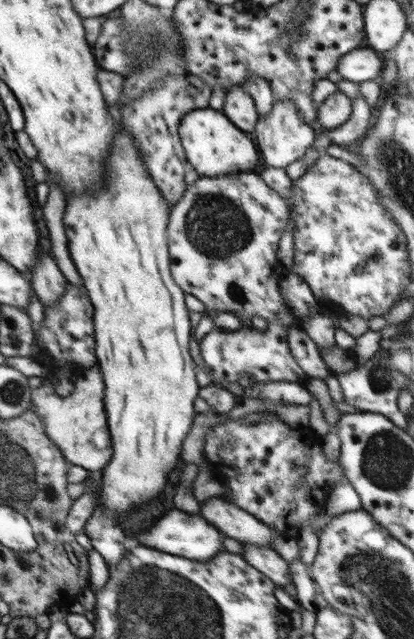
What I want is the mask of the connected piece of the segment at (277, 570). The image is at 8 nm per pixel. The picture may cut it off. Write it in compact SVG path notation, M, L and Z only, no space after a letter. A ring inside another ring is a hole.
M246 543L242 545L246 562L270 577L275 585L286 587L293 584L289 564L273 548Z

